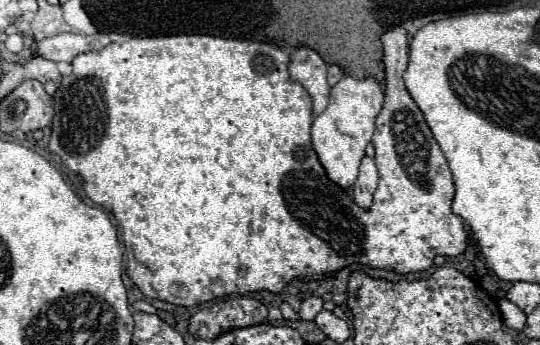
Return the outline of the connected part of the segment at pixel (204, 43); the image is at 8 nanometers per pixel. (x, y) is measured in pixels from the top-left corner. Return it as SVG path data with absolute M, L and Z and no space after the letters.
M395 26L387 34L383 34L381 42L385 48L385 104L377 116L377 128L373 134L375 146L375 162L379 168L379 186L375 190L371 210L359 208L351 194L333 184L311 144L311 98L303 86L289 80L289 56L271 44L265 42L249 42L235 40L209 34L179 34L165 36L129 36L129 34L111 33L111 44L97 52L79 54L73 60L73 72L61 80L61 86L55 94L55 118L53 132L49 140L49 150L57 154L63 164L83 178L85 194L105 210L113 212L117 218L127 258L127 274L137 284L137 288L147 298L159 298L171 302L175 306L191 307L201 302L209 302L215 298L223 298L229 294L247 295L261 290L279 292L285 284L295 278L301 280L319 280L325 274L337 272L343 266L353 262L367 264L373 268L395 270L397 274L409 274L427 270L433 264L435 254L441 256L459 256L467 248L467 234L463 228L463 218L451 212L451 202L455 196L455 184L449 170L449 164L433 138L423 112L411 98L405 88L403 72L407 70L407 32L403 26Z

